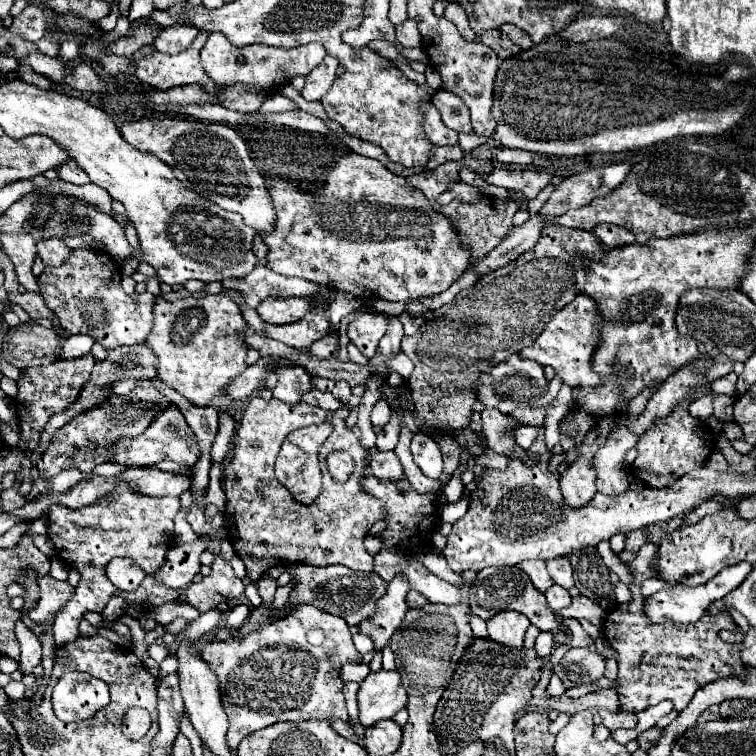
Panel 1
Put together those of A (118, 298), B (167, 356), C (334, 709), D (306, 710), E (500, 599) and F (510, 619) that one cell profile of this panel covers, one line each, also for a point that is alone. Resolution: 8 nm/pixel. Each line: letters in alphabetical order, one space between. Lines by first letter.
A
B
C D
E
F

